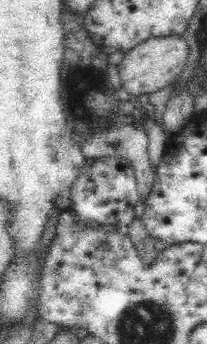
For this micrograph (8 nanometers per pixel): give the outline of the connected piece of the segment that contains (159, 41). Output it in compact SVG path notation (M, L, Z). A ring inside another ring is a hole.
M171 33L163 36L149 37L146 41L130 48L126 52L124 59L120 62L119 73L121 73L123 88L132 97L155 92L171 84L183 72L183 68L187 66L187 58L189 58L189 44L185 34L177 35Z

